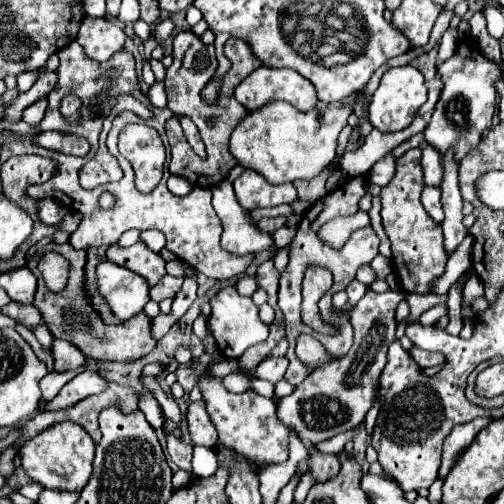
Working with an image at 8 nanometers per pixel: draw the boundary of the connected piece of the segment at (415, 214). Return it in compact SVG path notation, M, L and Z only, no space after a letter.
M411 149L397 159L395 177L381 189L381 217L385 233L391 241L391 261L399 285L405 293L431 293L437 277L443 275L447 263L447 251L443 247L441 227L423 211L421 191L423 191L423 171L421 171L421 151Z

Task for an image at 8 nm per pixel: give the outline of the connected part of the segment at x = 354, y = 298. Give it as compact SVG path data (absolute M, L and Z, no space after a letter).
M353 279L353 281L347 285L347 295L349 295L351 307L355 307L355 303L367 293L367 289L369 289L369 285L365 285L365 283L357 281L357 279Z

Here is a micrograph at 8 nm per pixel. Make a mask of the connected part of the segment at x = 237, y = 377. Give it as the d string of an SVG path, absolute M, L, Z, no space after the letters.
M231 373L223 379L223 385L227 391L231 393L243 393L249 389L251 385L251 377L249 375L243 375L243 373Z

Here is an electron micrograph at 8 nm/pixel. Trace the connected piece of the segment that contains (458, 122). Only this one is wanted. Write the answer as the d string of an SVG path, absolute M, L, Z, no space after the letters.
M475 45L467 47L465 57L449 57L447 61L439 63L437 73L441 75L443 89L423 135L425 141L441 153L447 151L447 147L455 147L455 155L459 155L461 161L467 151L471 151L471 147L479 143L485 129L491 127L491 119L497 105L495 83L503 77L503 73L495 63L487 61Z

